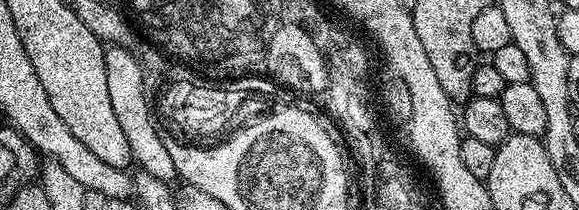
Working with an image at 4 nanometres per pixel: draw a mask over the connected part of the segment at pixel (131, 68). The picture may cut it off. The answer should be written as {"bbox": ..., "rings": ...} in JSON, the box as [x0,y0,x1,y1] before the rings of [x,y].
{"bbox":[105,46,178,184],"rings":[[[108,46],[105,49],[106,85],[110,91],[110,104],[114,104],[114,117],[130,144],[133,163],[137,167],[140,165],[139,169],[143,173],[158,176],[158,180],[172,184],[178,178],[174,159],[170,157],[166,144],[162,144],[162,136],[158,136],[156,121],[152,118],[150,90],[148,94],[144,87],[144,70],[132,52],[127,46]]]}

